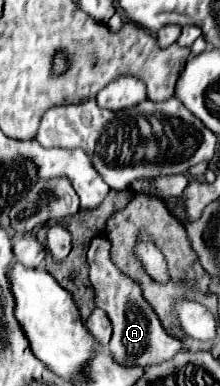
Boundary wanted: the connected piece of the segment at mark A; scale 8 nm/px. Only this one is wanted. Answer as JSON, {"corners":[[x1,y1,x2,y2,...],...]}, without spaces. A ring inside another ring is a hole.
{"corners":[[105,235,93,237,87,251,87,263,89,263,89,281,95,287,95,305,101,307,113,323,113,337,109,341,109,351,119,365,141,365,141,367,159,365,167,359,173,359,179,351,183,351,183,343,171,337,163,329,153,307,143,297,141,285,115,267,115,263,111,261,111,243]]}

